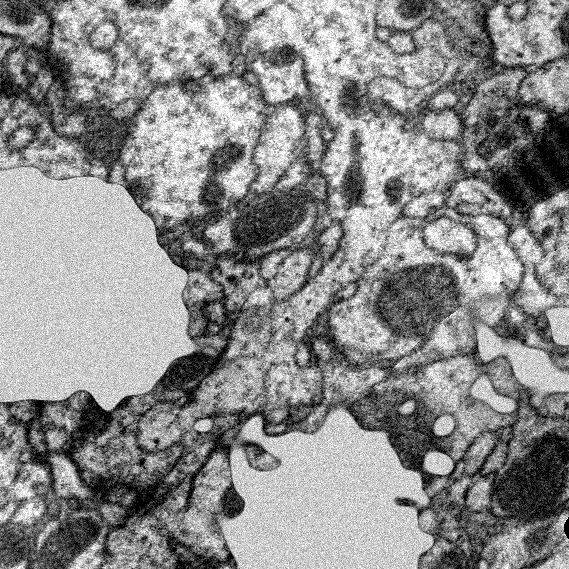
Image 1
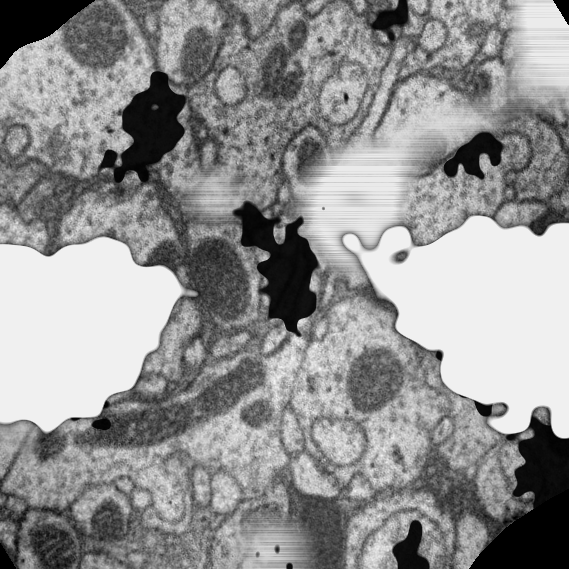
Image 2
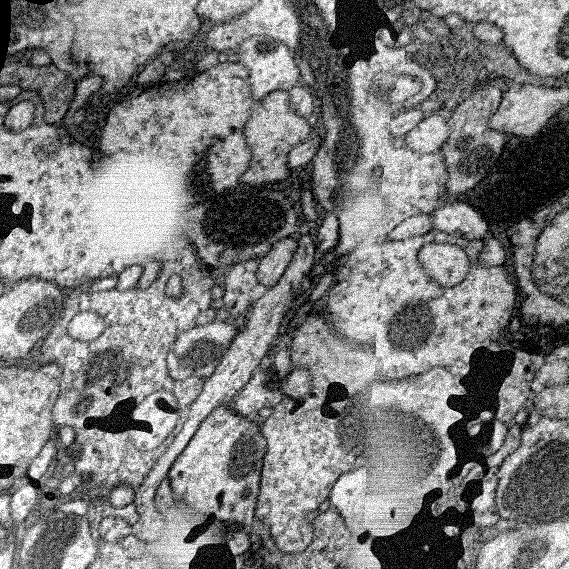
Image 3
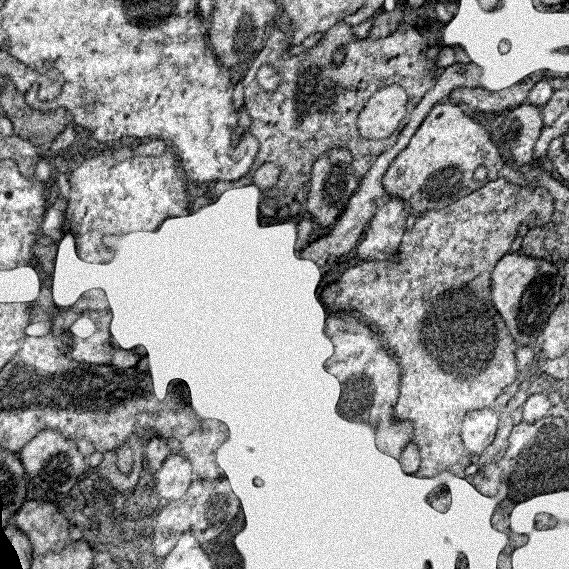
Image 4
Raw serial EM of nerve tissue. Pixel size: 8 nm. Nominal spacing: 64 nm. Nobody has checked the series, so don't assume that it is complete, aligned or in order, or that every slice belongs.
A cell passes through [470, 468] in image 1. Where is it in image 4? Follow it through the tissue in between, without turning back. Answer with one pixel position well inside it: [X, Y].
[478, 428]

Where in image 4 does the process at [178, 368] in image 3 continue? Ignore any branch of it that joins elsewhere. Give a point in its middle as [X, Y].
[333, 180]

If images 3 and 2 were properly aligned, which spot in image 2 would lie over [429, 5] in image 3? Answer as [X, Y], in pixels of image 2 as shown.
[111, 563]

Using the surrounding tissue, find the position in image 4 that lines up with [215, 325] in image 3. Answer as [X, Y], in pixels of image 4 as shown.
[313, 201]

